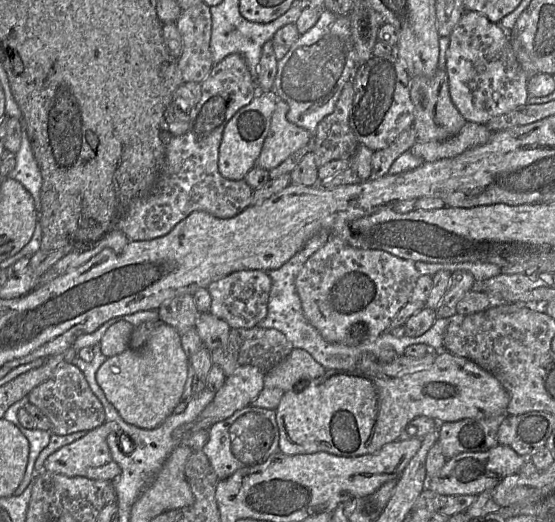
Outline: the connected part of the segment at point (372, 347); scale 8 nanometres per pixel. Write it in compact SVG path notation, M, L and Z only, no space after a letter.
M321 232L315 235L301 250L293 255L281 267L270 271L265 271L271 278L272 287L269 293L267 315L258 323L257 326L262 328L273 328L280 331L292 344L293 348L305 350L316 362L322 365L325 369L329 370L336 369L342 371L355 371L356 364L363 354L371 353L377 357L381 347L391 347L398 357L404 356L405 349L414 344L426 344L431 350L442 350L444 333L448 324L450 323L450 319L448 318L436 317L432 326L425 333L417 337L394 337L389 333L385 334L382 332L375 341L365 342L355 346L328 342L321 336L321 334L309 323L303 314L301 301L295 289L295 277L305 261L316 250L323 246L332 235L334 234L329 232Z

